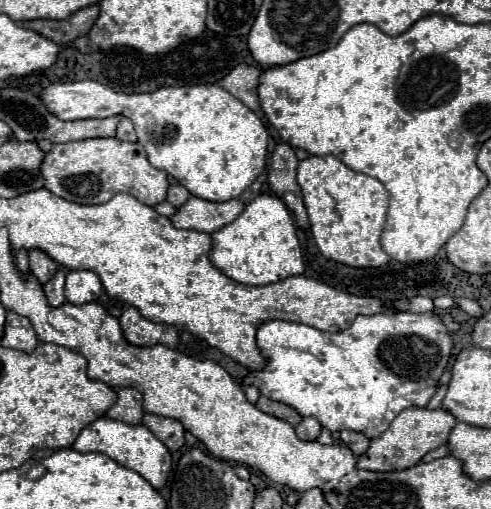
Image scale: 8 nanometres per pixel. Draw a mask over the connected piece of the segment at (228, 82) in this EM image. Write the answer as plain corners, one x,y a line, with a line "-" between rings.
239,64
217,84
223,86
233,96
237,96
247,108
251,108
253,112
259,112
259,94
257,94
259,76
261,76
259,68
249,64

